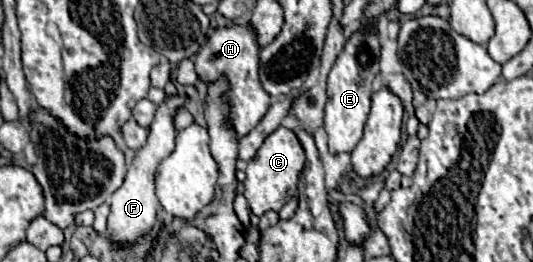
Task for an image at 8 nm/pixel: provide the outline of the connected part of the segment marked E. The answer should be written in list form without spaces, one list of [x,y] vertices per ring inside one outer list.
[[[356,30],[352,38],[346,42],[342,54],[338,56],[330,76],[328,76],[328,102],[324,114],[324,128],[328,132],[328,150],[330,154],[352,152],[364,134],[364,124],[370,112],[370,96],[372,96],[372,80],[378,74],[378,58],[380,58],[380,42],[376,32],[364,34]]]

